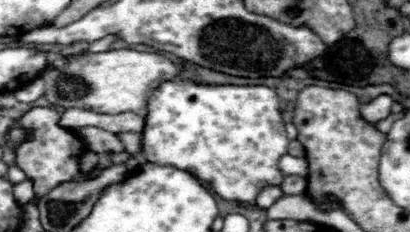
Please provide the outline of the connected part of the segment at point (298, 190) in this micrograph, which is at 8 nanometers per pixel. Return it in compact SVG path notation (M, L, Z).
M286 176L282 180L282 186L284 194L304 194L304 188L306 188L306 180L300 178L300 176Z

